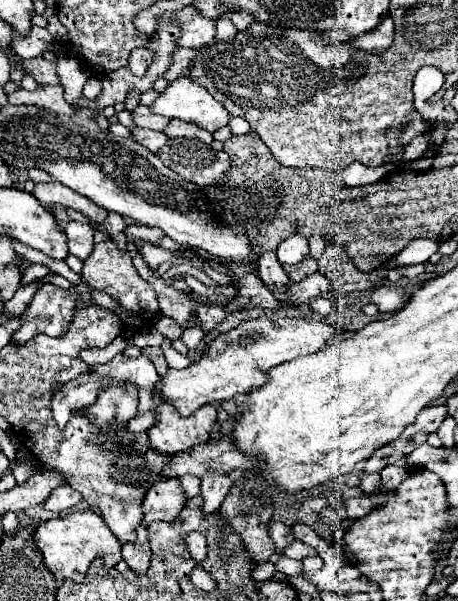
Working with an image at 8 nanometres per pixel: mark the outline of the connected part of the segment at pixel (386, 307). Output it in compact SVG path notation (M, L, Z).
M380 286L372 290L370 300L378 306L380 314L394 314L404 304L404 290L400 286Z

